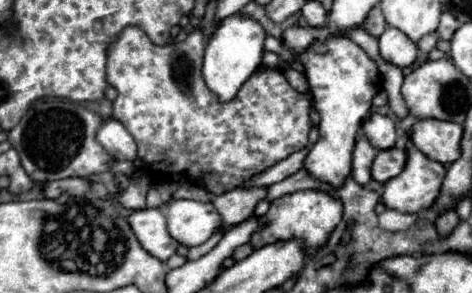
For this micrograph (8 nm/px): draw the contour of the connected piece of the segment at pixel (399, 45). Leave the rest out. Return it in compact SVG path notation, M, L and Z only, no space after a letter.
M387 26L387 30L379 38L379 50L383 60L395 64L395 66L411 66L417 60L417 44L411 42L401 30L395 30L393 26Z

